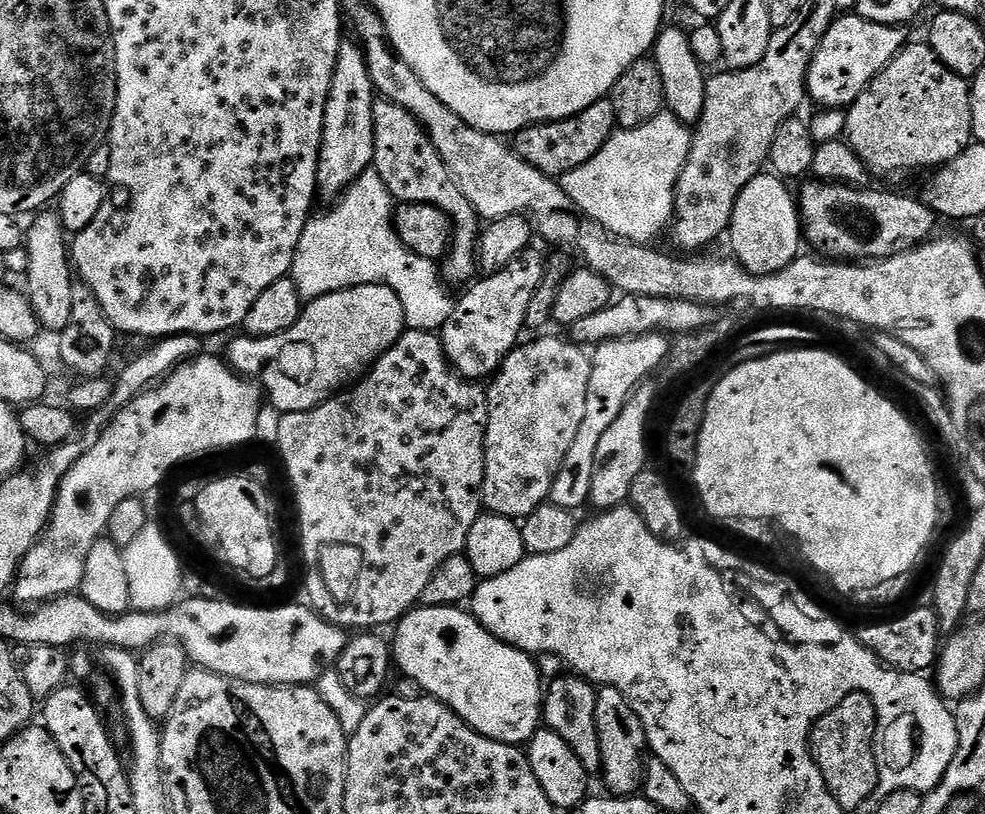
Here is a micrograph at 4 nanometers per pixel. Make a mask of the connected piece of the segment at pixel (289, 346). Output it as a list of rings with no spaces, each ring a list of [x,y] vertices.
[[[355,284],[352,288],[343,288],[317,300],[307,301],[298,322],[282,334],[257,337],[240,334],[237,340],[229,342],[226,360],[233,372],[259,385],[267,403],[269,400],[277,408],[277,413],[305,412],[324,404],[345,386],[359,380],[382,353],[398,342],[404,331],[402,302],[390,286]]]

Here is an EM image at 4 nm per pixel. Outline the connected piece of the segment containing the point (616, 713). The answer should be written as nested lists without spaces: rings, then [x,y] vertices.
[[[604,686],[597,691],[596,729],[598,730],[598,746],[602,752],[600,772],[602,777],[604,776],[605,786],[608,787],[605,789],[617,798],[639,793],[644,778],[648,739],[638,714],[634,714],[634,710],[628,704],[628,699],[617,688]]]

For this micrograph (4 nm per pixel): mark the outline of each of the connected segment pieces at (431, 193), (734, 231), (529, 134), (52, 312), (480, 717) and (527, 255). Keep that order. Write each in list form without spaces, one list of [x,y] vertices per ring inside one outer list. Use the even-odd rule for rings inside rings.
[[[377,99],[373,106],[373,134],[371,167],[378,174],[378,178],[382,178],[393,201],[401,204],[429,204],[445,212],[451,220],[452,242],[442,260],[442,276],[449,285],[467,285],[478,272],[476,242],[480,238],[482,227],[482,221],[474,206],[466,202],[466,194],[462,194],[454,178],[450,178],[450,170],[446,170],[438,150],[434,150],[422,126],[418,126],[416,119],[406,114],[402,106],[394,106],[394,102],[389,100]]]
[[[775,174],[755,176],[742,190],[734,206],[730,225],[731,255],[747,272],[756,276],[769,276],[782,270],[802,252],[802,229],[798,213],[798,200],[781,177]]]
[[[603,99],[594,102],[594,106],[586,106],[586,110],[577,116],[523,128],[521,132],[515,133],[514,147],[516,153],[530,162],[530,166],[534,166],[543,176],[556,178],[582,166],[591,156],[598,154],[598,150],[602,150],[604,143],[612,137],[613,131],[612,105],[607,99]]]
[[[44,210],[31,217],[32,225],[27,225],[23,247],[28,255],[28,275],[26,295],[41,329],[59,334],[70,320],[71,295],[74,283],[74,269],[70,259],[70,244],[66,239],[63,224],[55,211]]]
[[[417,606],[405,612],[401,620],[397,620],[394,625],[396,637],[391,637],[390,647],[392,650],[392,658],[395,667],[400,668],[400,672],[408,680],[413,680],[417,684],[421,693],[430,695],[436,700],[443,702],[450,710],[454,710],[454,714],[458,714],[458,718],[465,720],[468,725],[474,730],[478,730],[478,734],[482,734],[491,740],[497,740],[503,744],[514,744],[517,746],[527,745],[528,741],[532,739],[536,729],[541,727],[542,724],[542,677],[537,661],[533,659],[529,653],[522,651],[520,648],[510,646],[506,642],[502,642],[494,634],[487,632],[480,621],[472,615],[471,611],[465,610],[460,606],[430,606],[425,608]]]
[[[530,246],[525,252],[518,254],[514,262],[502,266],[502,270],[477,279],[467,289],[469,292],[453,303],[450,318],[438,333],[453,372],[466,380],[477,382],[495,373],[500,363],[521,343],[520,332],[525,331],[530,298],[534,298],[538,286],[544,280],[545,271],[546,256],[535,252],[535,247]]]

